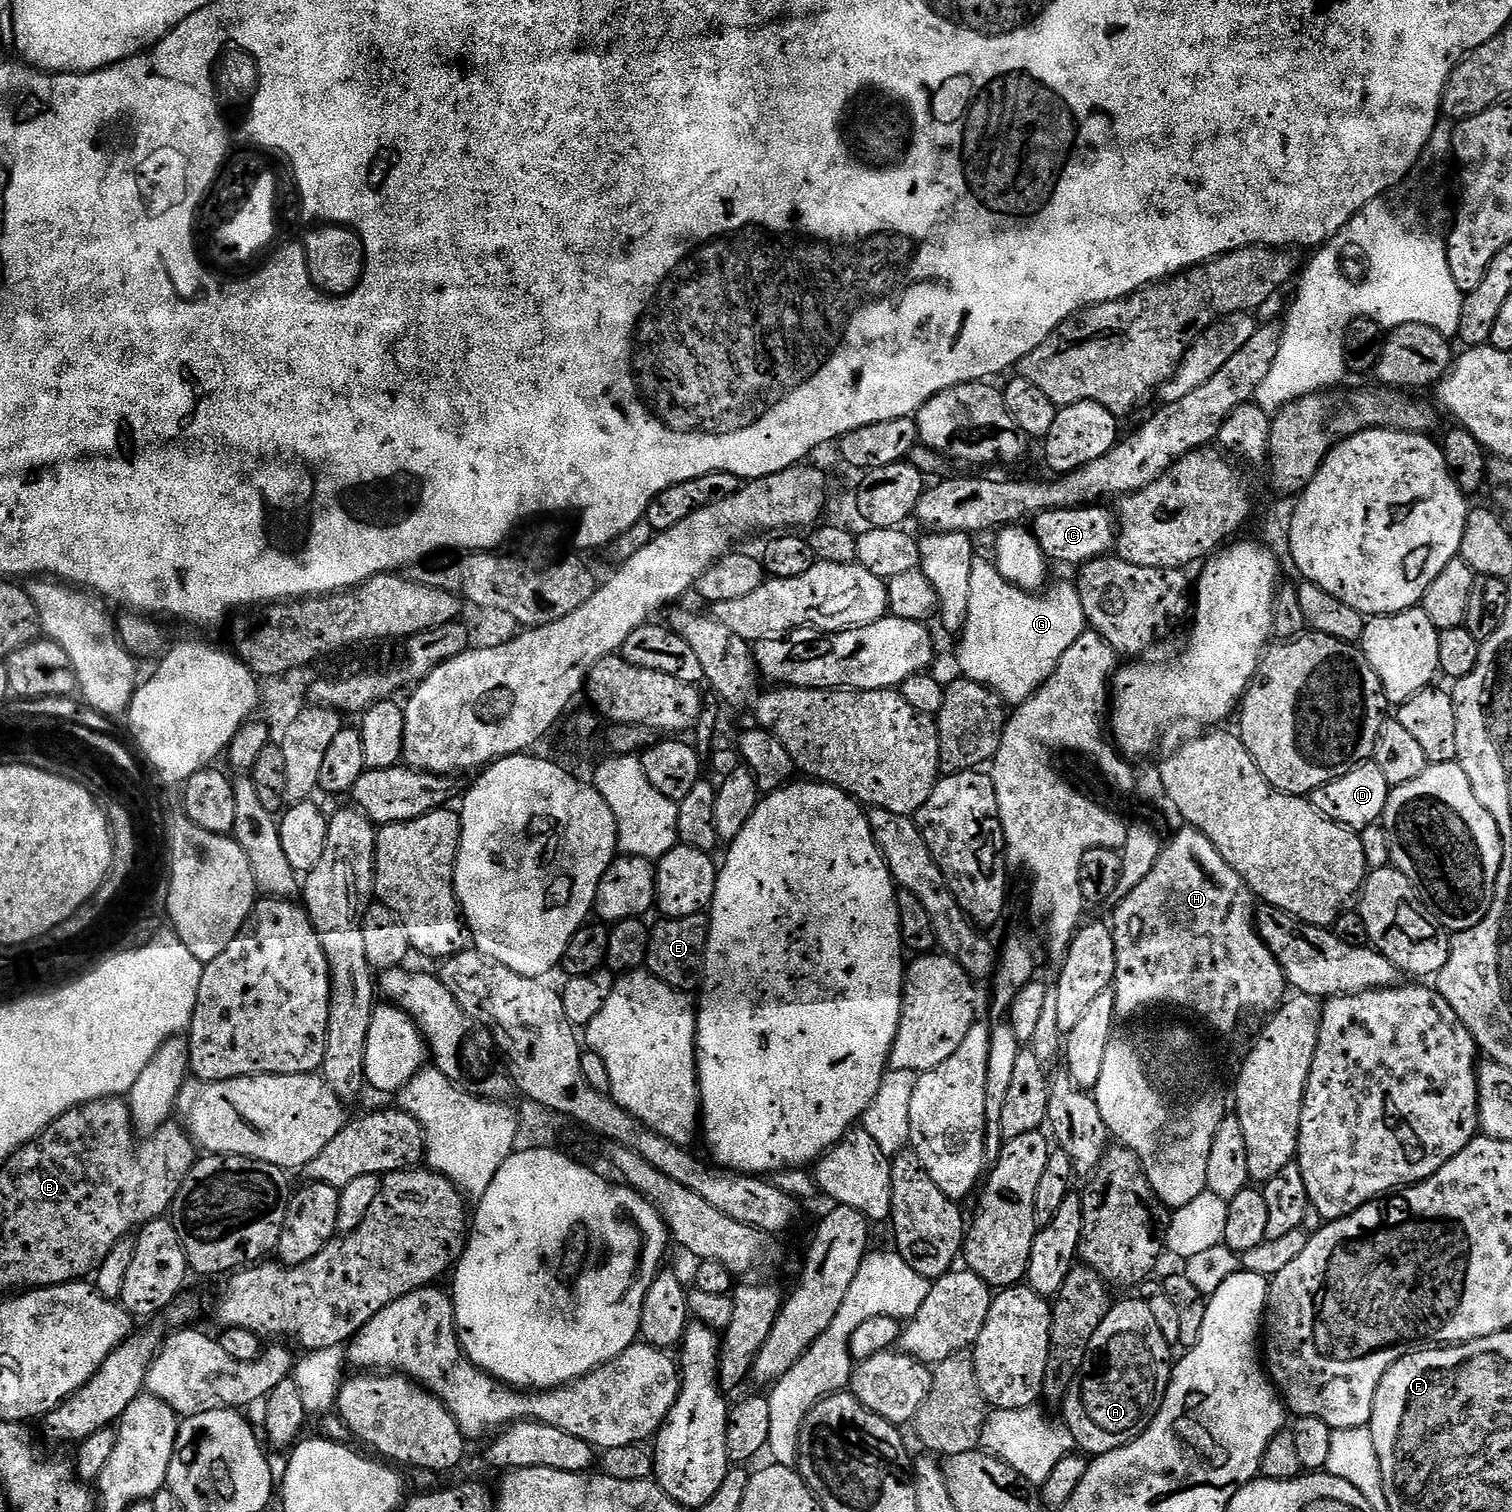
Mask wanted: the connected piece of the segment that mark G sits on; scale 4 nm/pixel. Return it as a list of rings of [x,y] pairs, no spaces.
[[[980,558],[973,559],[968,617],[959,637],[960,668],[967,679],[995,692],[1001,701],[1008,703],[1009,700],[1009,705],[1022,704],[1043,686],[1050,674],[1054,674],[1062,654],[1066,654],[1066,650],[1070,650],[1070,646],[1078,642],[1084,631],[1086,621],[1082,610],[1082,598],[1078,598],[1075,583],[1056,584],[1053,588],[1048,586],[1037,594],[1035,591],[1019,588],[1018,585],[1002,578],[995,563],[988,561],[987,564]]]

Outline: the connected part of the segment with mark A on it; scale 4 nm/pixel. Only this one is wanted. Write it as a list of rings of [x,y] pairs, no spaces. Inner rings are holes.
[[[1133,1298],[1133,1300],[1124,1300],[1121,1304],[1113,1303],[1111,1307],[1109,1307],[1108,1312],[1104,1315],[1102,1322],[1098,1326],[1098,1330],[1094,1330],[1094,1338],[1090,1338],[1090,1346],[1088,1347],[1084,1364],[1080,1367],[1079,1377],[1070,1386],[1068,1397],[1066,1397],[1062,1405],[1062,1411],[1064,1411],[1063,1423],[1071,1431],[1075,1447],[1079,1449],[1081,1453],[1087,1454],[1092,1458],[1105,1456],[1107,1452],[1113,1452],[1122,1447],[1122,1445],[1129,1444],[1132,1440],[1137,1440],[1137,1438],[1152,1425],[1152,1419],[1158,1414],[1158,1410],[1164,1401],[1168,1384],[1172,1381],[1172,1369],[1174,1367],[1174,1356],[1172,1360],[1172,1352],[1173,1349],[1168,1345],[1161,1331],[1158,1330],[1157,1320],[1150,1314],[1150,1306],[1146,1301]]]

